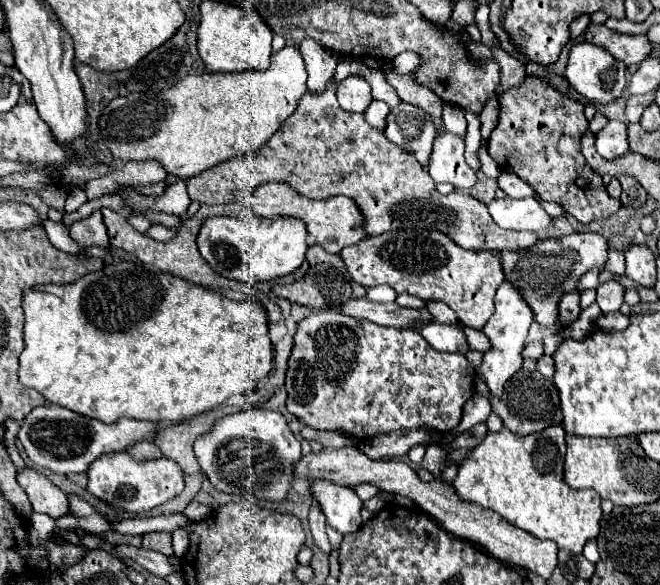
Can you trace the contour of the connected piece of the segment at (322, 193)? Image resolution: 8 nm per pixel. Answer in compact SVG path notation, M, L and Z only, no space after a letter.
M332 81L322 95L312 97L306 93L292 117L288 117L256 153L222 161L196 177L188 177L186 187L190 199L216 205L238 201L244 193L252 193L252 189L270 181L288 183L312 199L328 199L334 195L354 199L366 219L368 235L420 227L438 229L464 249L516 251L532 249L538 243L538 235L532 231L504 231L498 227L488 215L488 207L472 195L458 191L440 195L432 177L410 153L398 149L386 135L372 129L362 115L348 115L340 109Z

